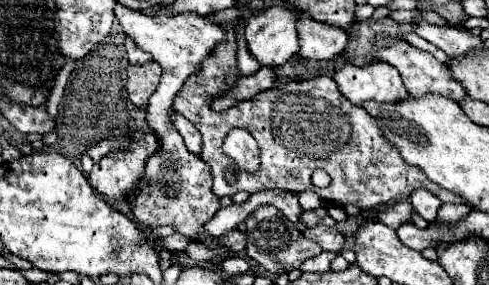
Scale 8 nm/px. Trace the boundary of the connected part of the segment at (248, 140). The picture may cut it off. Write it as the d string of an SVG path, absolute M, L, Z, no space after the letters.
M232 128L224 138L224 154L234 160L238 170L256 174L260 168L260 150L254 138L244 128Z

